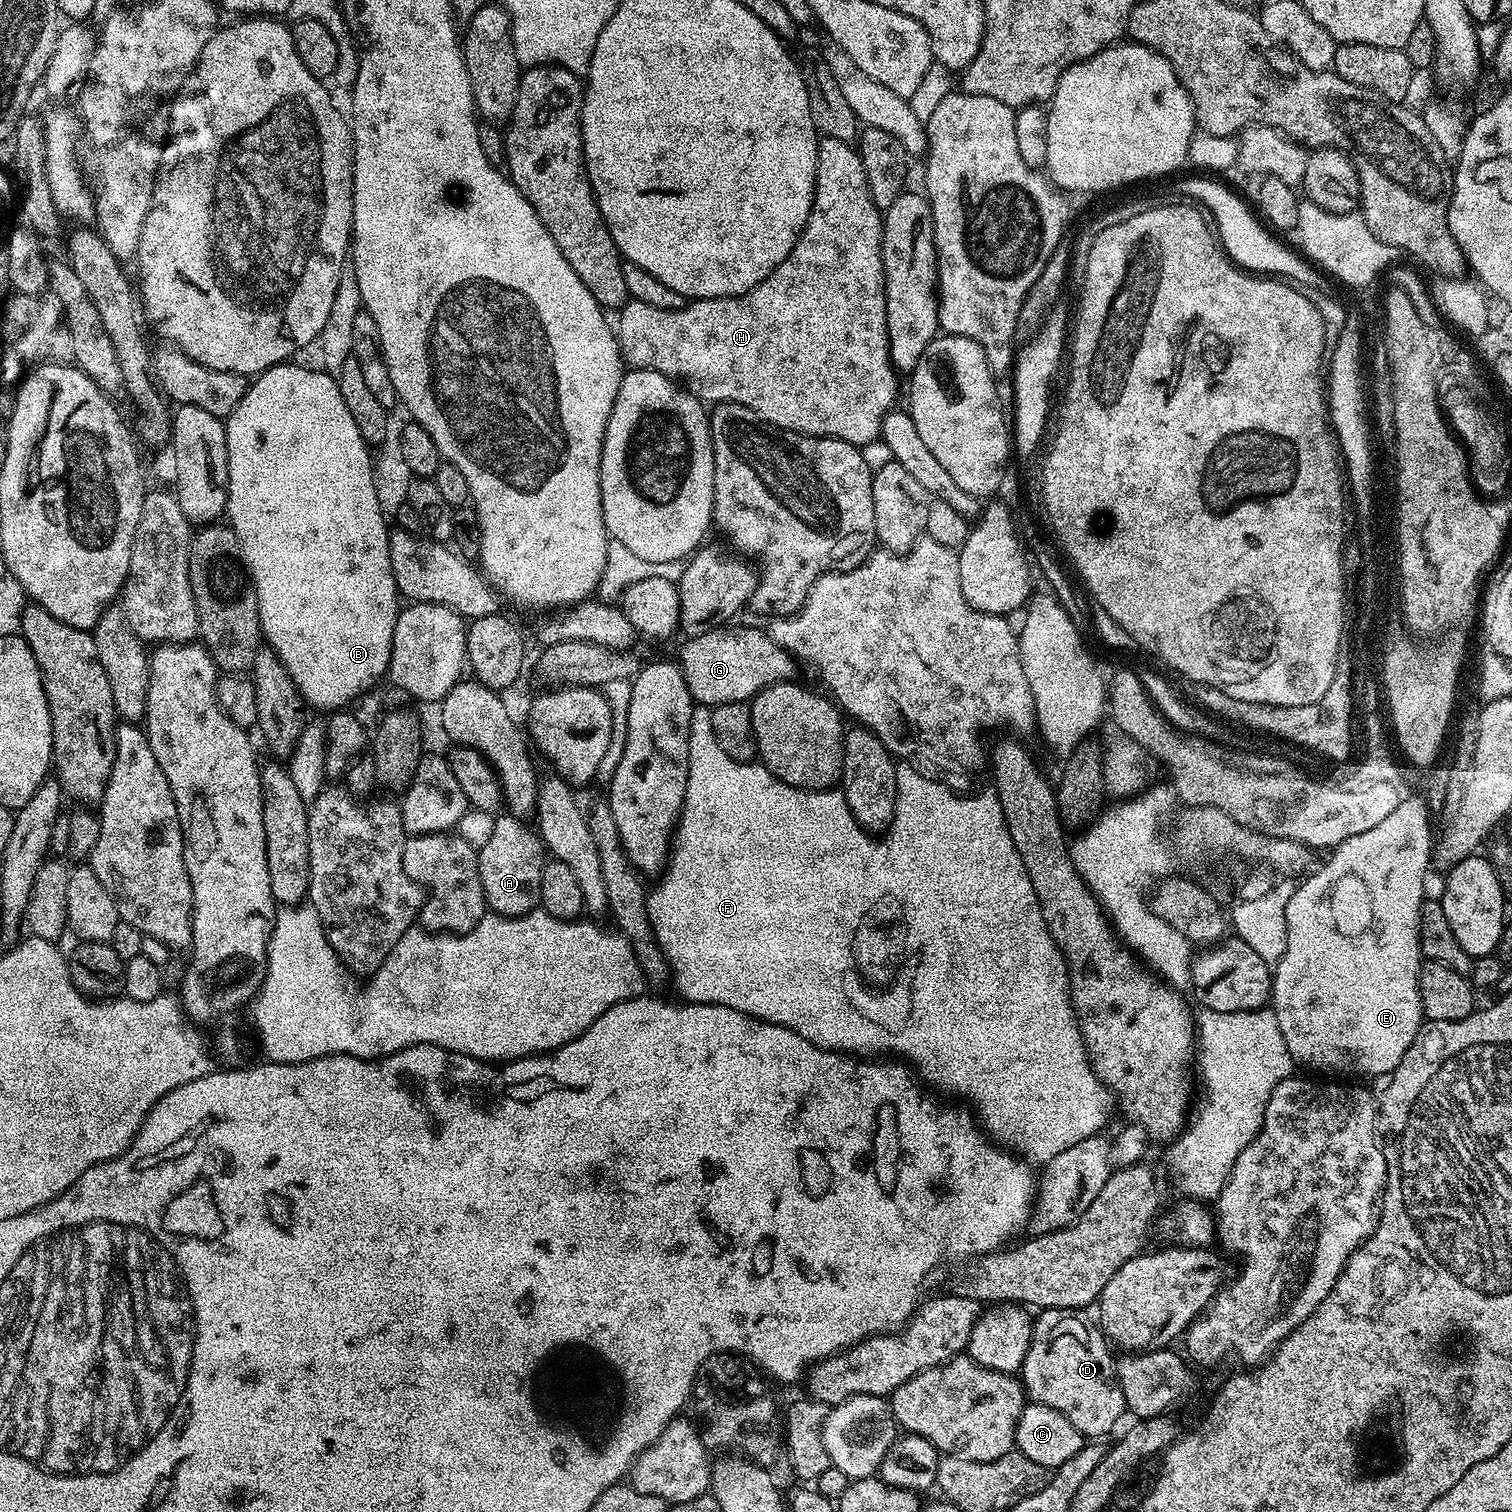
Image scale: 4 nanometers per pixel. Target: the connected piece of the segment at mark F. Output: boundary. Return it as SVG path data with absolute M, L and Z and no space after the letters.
M694 728L694 739L690 741L688 789L684 791L684 811L680 813L680 822L674 829L674 839L670 845L670 855L666 861L666 867L663 869L663 876L664 880L657 882L656 889L653 892L651 889L647 893L648 920L652 923L652 935L668 963L671 983L676 983L676 988L684 995L681 997L685 1001L694 1004L730 1006L730 1010L738 1010L747 1016L756 1016L760 1020L794 1030L799 1036L810 1041L815 1048L831 1050L841 1054L855 1054L860 1058L875 1057L875 1052L896 1051L900 1055L897 1057L907 1061L918 1073L921 1081L927 1082L929 1080L933 1084L933 1086L931 1085L933 1089L945 1088L948 1092L957 1092L958 1095L972 1100L973 1105L971 1104L971 1107L978 1117L979 1127L999 1147L1023 1158L1025 1161L1031 1162L1033 1165L1036 1163L1037 1166L1043 1166L1048 1163L1050 1158L1062 1154L1062 1150L1070 1150L1070 1146L1097 1135L1101 1131L1100 1120L1111 1118L1112 1108L1114 1112L1114 1097L1112 1091L1096 1077L1092 1064L1088 1061L1088 1052L1084 1048L1080 1024L1076 1021L1076 1011L1072 1008L1072 995L1068 993L1068 964L1064 961L1064 953L1053 942L1052 935L1048 932L1048 923L1044 921L1044 915L1040 909L1040 900L1036 897L1034 886L1026 874L1026 866L1014 846L1014 838L1010 838L1010 830L1004 821L1002 806L991 791L984 792L981 796L955 796L950 789L943 788L938 781L923 776L916 768L911 768L908 762L901 763L896 769L896 805L894 806L890 831L877 838L875 835L865 832L860 823L852 816L852 811L846 802L843 791L808 792L805 788L789 788L786 782L778 779L769 768L764 767L763 763L749 762L743 764L734 758L730 758L730 754L726 754L726 750L722 750L722 746L718 746L712 728Z

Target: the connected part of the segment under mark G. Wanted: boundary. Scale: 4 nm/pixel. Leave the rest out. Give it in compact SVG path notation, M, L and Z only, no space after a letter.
M736 628L733 632L709 630L685 639L678 663L686 678L693 701L700 706L715 706L730 702L748 702L764 688L793 679L797 661L787 648L778 646L767 631L756 628Z

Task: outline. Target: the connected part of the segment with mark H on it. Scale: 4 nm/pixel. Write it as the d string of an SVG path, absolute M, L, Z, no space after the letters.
M823 137L816 146L816 193L812 199L812 209L810 210L810 218L807 226L804 228L803 234L798 238L798 242L794 246L794 250L790 250L790 254L786 259L772 271L771 274L765 278L758 286L754 286L746 294L741 296L719 296L717 300L692 300L685 303L684 307L679 308L677 312L674 310L658 310L654 306L646 306L646 302L638 302L634 299L629 299L628 303L623 308L619 309L618 316L620 321L614 324L614 335L617 344L620 345L620 354L625 365L632 368L649 368L658 374L667 376L677 382L683 387L687 388L693 396L699 398L701 401L709 402L723 402L726 404L741 404L750 410L754 410L757 417L761 421L776 425L777 428L786 428L789 432L802 432L805 436L830 436L833 440L844 440L848 444L855 444L863 446L869 444L871 440L877 439L880 435L880 427L886 418L888 412L893 411L896 400L896 379L898 373L896 367L892 365L890 358L890 346L888 345L888 327L886 326L886 294L884 293L884 259L882 258L882 234L884 233L884 222L882 219L881 209L876 207L874 198L870 194L870 186L866 178L866 170L862 166L862 158L859 151L851 143L846 141L839 141L838 138Z

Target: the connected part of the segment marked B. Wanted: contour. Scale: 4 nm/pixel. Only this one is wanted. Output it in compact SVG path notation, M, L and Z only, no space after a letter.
M296 362L276 364L274 367L259 373L259 375L249 383L248 393L238 402L238 406L235 410L226 417L226 427L224 430L226 434L226 446L228 447L228 507L226 509L226 520L230 527L236 532L236 537L240 543L240 555L244 558L244 566L248 569L252 587L256 589L256 601L258 602L258 614L260 615L260 630L267 647L273 648L276 652L276 657L286 666L290 678L295 682L296 688L300 691L301 698L309 709L328 708L327 710L344 710L353 702L358 701L364 693L367 693L369 689L373 687L371 684L374 683L379 676L383 677L385 673L387 673L388 663L390 662L394 626L396 625L396 614L398 611L398 603L396 604L396 600L398 601L398 593L396 591L396 583L394 582L394 574L390 570L390 550L388 549L390 524L388 525L387 522L384 521L384 519L386 519L386 513L380 508L378 494L375 493L375 474L373 472L374 456L368 453L371 452L369 445L365 444L362 434L358 434L358 426L354 426L354 418L350 418L350 410L346 410L346 402L342 402L342 394L336 385L335 375L323 370L317 370L317 372L315 372L312 368L299 368L298 365L292 363Z

